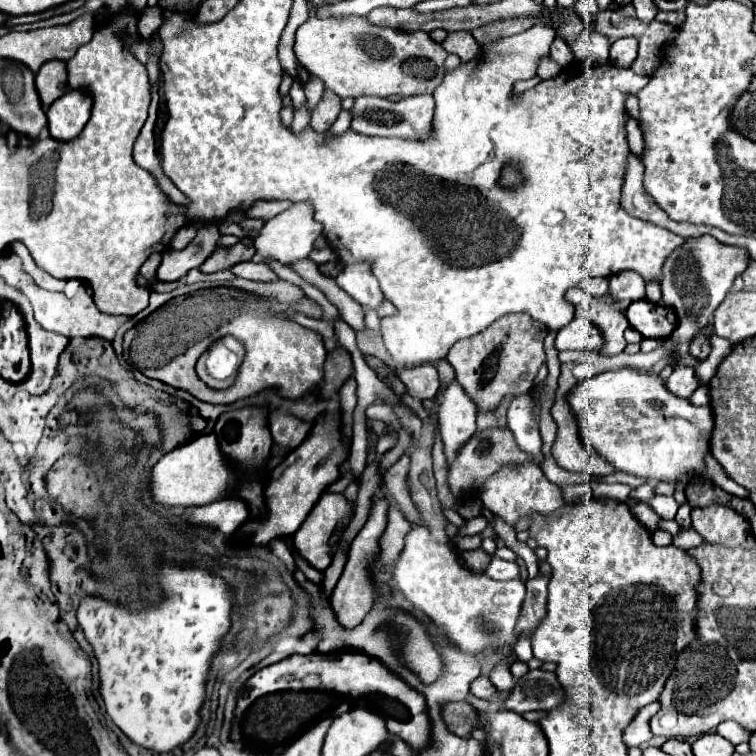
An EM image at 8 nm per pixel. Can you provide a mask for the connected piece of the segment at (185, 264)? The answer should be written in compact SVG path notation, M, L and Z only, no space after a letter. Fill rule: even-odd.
M205 225L197 231L195 239L183 249L175 251L169 249L163 253L163 263L157 269L157 279L159 281L179 281L183 279L191 269L199 267L215 249L221 233L217 225Z

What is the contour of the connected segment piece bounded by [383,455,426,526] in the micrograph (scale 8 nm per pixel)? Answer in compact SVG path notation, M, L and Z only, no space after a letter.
M403 455L384 475L384 483L394 500L399 504L405 517L415 524L426 526L420 513L413 504L408 492L408 468L410 458Z

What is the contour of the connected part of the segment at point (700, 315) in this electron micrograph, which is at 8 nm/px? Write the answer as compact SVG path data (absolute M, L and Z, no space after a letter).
M711 235L687 237L685 245L675 249L671 257L667 257L663 265L661 277L661 301L671 305L679 317L677 329L671 333L675 341L681 345L689 345L689 341L701 333L701 329L713 325L713 311L731 291L735 277L739 277L751 265L751 255L747 249L737 245L725 245Z

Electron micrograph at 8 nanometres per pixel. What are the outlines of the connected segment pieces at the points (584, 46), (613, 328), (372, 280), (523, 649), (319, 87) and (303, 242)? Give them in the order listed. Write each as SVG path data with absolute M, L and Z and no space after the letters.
M585 29L577 41L571 45L571 51L577 59L583 61L607 61L609 59L609 41L605 35Z
M609 293L599 299L591 299L587 319L605 335L605 345L601 347L601 353L615 355L625 349L627 343L623 339L623 331L629 327L627 317L623 317L623 307L619 307Z
M359 261L343 267L343 271L337 275L337 285L363 307L377 309L383 299L377 277L371 273L371 269L367 269L367 265Z
M521 639L521 641L515 645L515 655L517 655L517 659L519 659L519 661L523 661L523 663L529 663L529 661L533 659L529 639Z
M309 75L309 81L305 83L305 97L307 105L313 109L319 103L319 97L323 95L323 81L315 81L315 77Z
M307 201L293 203L287 211L269 219L265 223L265 227L259 231L259 237L255 239L255 247L257 247L255 259L269 257L269 259L281 261L283 265L305 259L313 251L315 239L321 235L323 235L323 225L319 225L319 221L315 221L315 211L311 209L311 205L307 205Z

